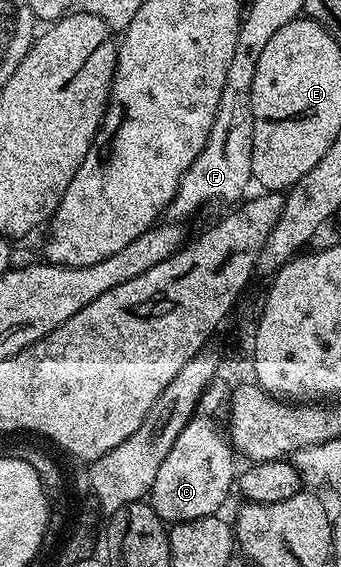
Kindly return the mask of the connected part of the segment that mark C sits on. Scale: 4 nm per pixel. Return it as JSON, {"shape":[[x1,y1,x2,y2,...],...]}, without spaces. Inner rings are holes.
{"shape":[[215,381,203,393,197,406,197,416,188,423,175,437,175,445,171,445,171,453,163,457,163,465,159,465,159,473,155,473,151,506,159,518,166,524,182,523,199,517,216,515,222,509,225,498,235,487,235,470,233,459,235,452,227,438,226,432,217,428,213,419,205,415,217,415,226,410,231,398,230,388,224,387,221,381]]}

